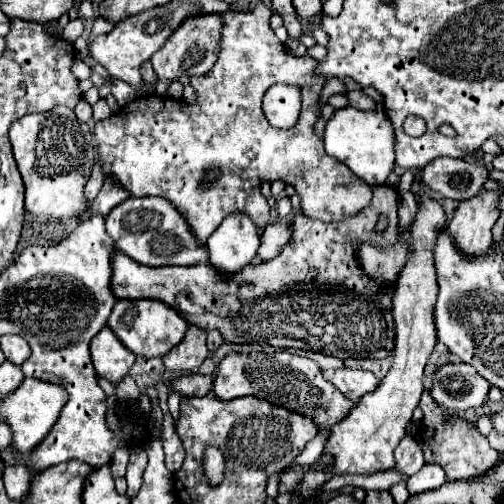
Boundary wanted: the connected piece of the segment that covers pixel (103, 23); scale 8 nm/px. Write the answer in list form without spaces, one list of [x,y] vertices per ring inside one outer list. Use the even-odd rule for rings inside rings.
[[[98,16],[96,20],[94,20],[94,26],[92,26],[92,34],[90,34],[90,38],[88,38],[88,44],[92,44],[94,42],[94,38],[96,36],[100,36],[100,34],[108,34],[110,30],[112,30],[112,22],[108,22],[108,20],[104,20],[102,16]]]

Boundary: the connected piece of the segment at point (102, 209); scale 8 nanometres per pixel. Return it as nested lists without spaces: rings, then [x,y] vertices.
[[[104,180],[104,186],[102,190],[98,192],[96,200],[90,204],[90,212],[92,214],[102,214],[106,216],[114,206],[122,204],[124,200],[130,198],[130,192],[118,184],[114,184],[114,180]]]

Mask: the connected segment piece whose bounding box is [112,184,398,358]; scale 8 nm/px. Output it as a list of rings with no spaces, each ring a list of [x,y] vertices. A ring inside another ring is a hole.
[[[382,184],[372,188],[372,202],[352,218],[324,224],[312,220],[304,214],[294,214],[290,224],[292,236],[284,250],[268,262],[252,262],[240,272],[226,274],[212,264],[198,266],[162,266],[150,268],[140,266],[122,252],[114,252],[112,258],[112,288],[118,298],[154,298],[174,310],[178,310],[184,320],[202,328],[218,330],[224,342],[230,344],[272,344],[278,348],[302,348],[320,352],[336,358],[388,358],[394,350],[394,318],[392,318],[392,292],[370,280],[366,270],[358,260],[358,246],[392,246],[398,236],[398,192],[394,186]],[[378,214],[388,216],[388,230],[384,234],[376,232]],[[192,308],[206,308],[206,314],[192,314]]]

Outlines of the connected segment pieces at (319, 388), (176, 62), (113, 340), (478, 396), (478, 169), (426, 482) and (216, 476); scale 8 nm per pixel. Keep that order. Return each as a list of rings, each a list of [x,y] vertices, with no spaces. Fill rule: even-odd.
[[[276,350],[272,354],[254,352],[254,354],[228,354],[214,378],[214,394],[220,400],[232,400],[240,396],[256,396],[268,400],[270,404],[282,406],[302,416],[310,416],[318,430],[332,428],[344,416],[348,416],[354,402],[340,394],[328,380],[324,380],[320,366],[310,358],[300,358],[288,350]]]
[[[210,14],[210,16],[198,16],[184,20],[184,24],[170,36],[170,40],[150,58],[156,76],[162,80],[178,80],[182,76],[196,76],[196,74],[206,74],[212,70],[218,58],[218,40],[220,40],[220,30],[222,30],[222,20],[220,14]]]
[[[102,328],[90,342],[90,354],[96,374],[112,384],[118,384],[134,364],[134,354],[110,332],[110,328]]]
[[[444,364],[436,370],[430,390],[442,408],[468,410],[486,402],[490,384],[470,364]]]
[[[462,158],[432,160],[432,164],[428,164],[422,172],[422,182],[426,186],[458,202],[476,196],[486,180],[488,180],[486,166],[466,162]]]
[[[422,466],[414,476],[410,476],[406,480],[408,484],[408,492],[414,496],[414,494],[422,494],[422,492],[428,492],[428,490],[436,490],[440,488],[440,484],[446,482],[446,474],[442,472],[442,468],[438,466]]]
[[[208,448],[204,456],[204,470],[210,480],[210,484],[216,486],[216,482],[224,476],[224,456],[218,452],[218,448]]]

